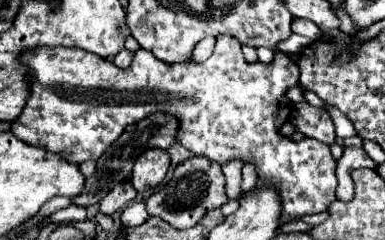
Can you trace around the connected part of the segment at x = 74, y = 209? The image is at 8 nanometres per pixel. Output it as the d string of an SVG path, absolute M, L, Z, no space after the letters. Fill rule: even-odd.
M71 204L69 208L53 212L45 222L55 222L55 224L59 224L59 222L81 222L85 218L87 218L87 208Z

